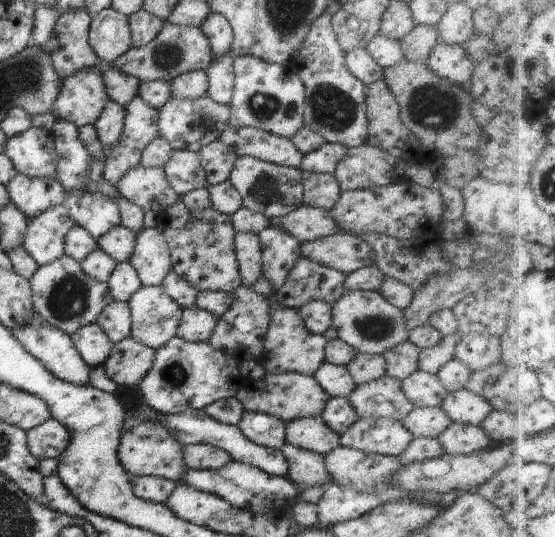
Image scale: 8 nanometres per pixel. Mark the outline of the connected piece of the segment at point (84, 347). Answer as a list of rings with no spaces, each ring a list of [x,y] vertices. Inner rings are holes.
[[[98,323],[82,326],[71,334],[71,339],[82,360],[91,367],[103,365],[114,346]]]

